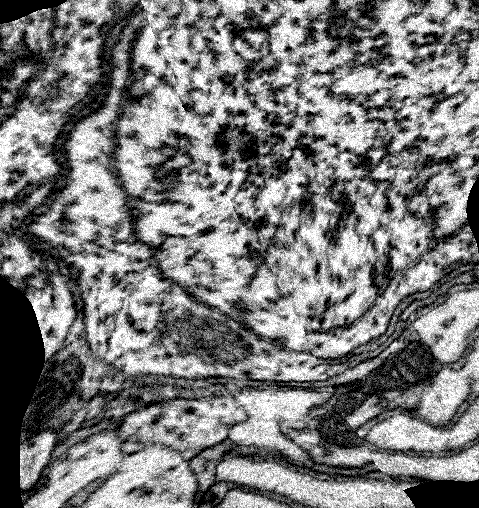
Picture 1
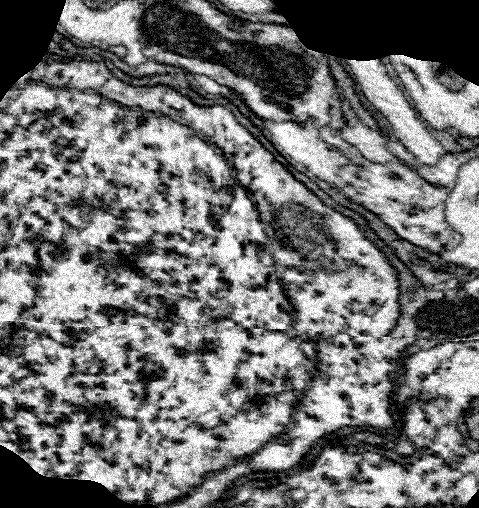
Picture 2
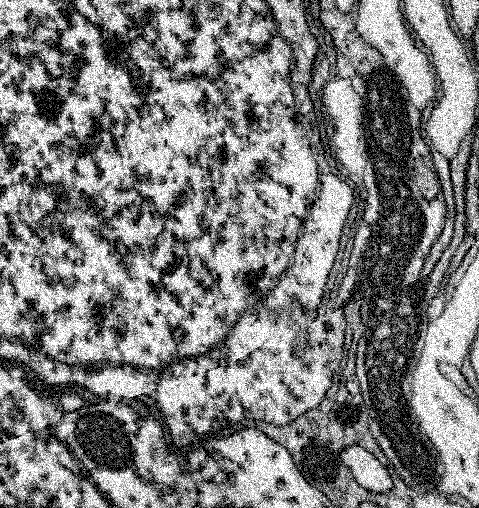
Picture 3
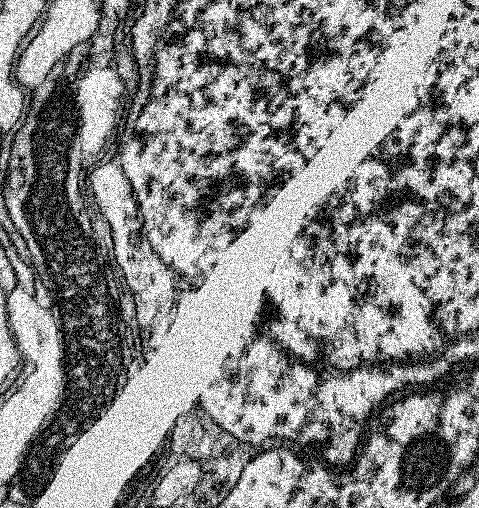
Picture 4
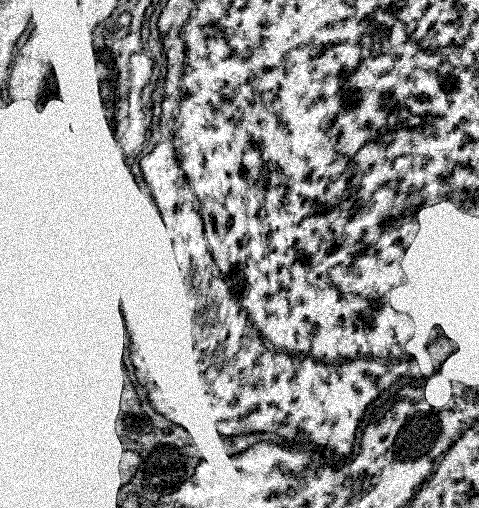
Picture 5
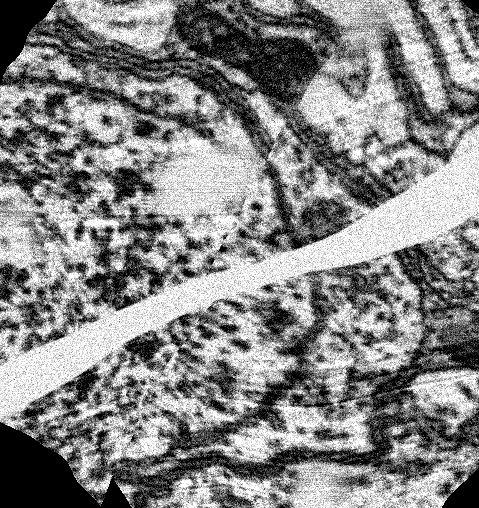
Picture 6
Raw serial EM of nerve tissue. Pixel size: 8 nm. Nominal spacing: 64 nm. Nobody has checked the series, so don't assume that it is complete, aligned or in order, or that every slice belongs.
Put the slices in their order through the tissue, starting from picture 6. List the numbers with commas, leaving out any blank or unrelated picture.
6, 1, 2, 5, 3, 4

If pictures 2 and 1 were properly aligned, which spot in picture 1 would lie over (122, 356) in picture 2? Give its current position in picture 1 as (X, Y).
(260, 81)

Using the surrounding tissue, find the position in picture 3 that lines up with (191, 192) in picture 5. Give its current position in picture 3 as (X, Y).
(307, 219)

